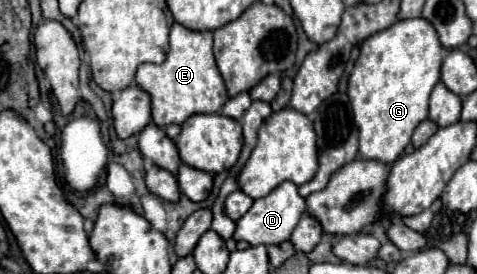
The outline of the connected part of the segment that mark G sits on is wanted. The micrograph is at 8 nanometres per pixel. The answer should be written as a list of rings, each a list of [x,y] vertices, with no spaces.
[[[400,19],[392,27],[368,37],[360,47],[360,57],[354,63],[348,81],[348,97],[352,103],[354,123],[360,129],[360,155],[364,159],[376,159],[382,163],[394,163],[404,147],[410,143],[414,127],[428,117],[428,97],[434,85],[440,81],[440,65],[444,59],[444,47],[438,43],[438,33],[426,19]]]

